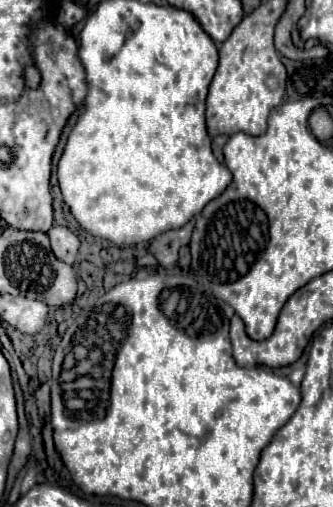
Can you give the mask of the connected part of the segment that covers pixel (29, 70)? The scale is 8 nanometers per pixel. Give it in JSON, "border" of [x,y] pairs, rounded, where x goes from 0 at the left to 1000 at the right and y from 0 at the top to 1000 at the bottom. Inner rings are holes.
{"border":[[[81,128],[75,136],[69,136],[69,156],[75,156],[75,164],[87,168],[87,172],[117,172],[117,164],[123,164],[123,148],[117,148],[117,140],[99,132],[99,128]]]}

